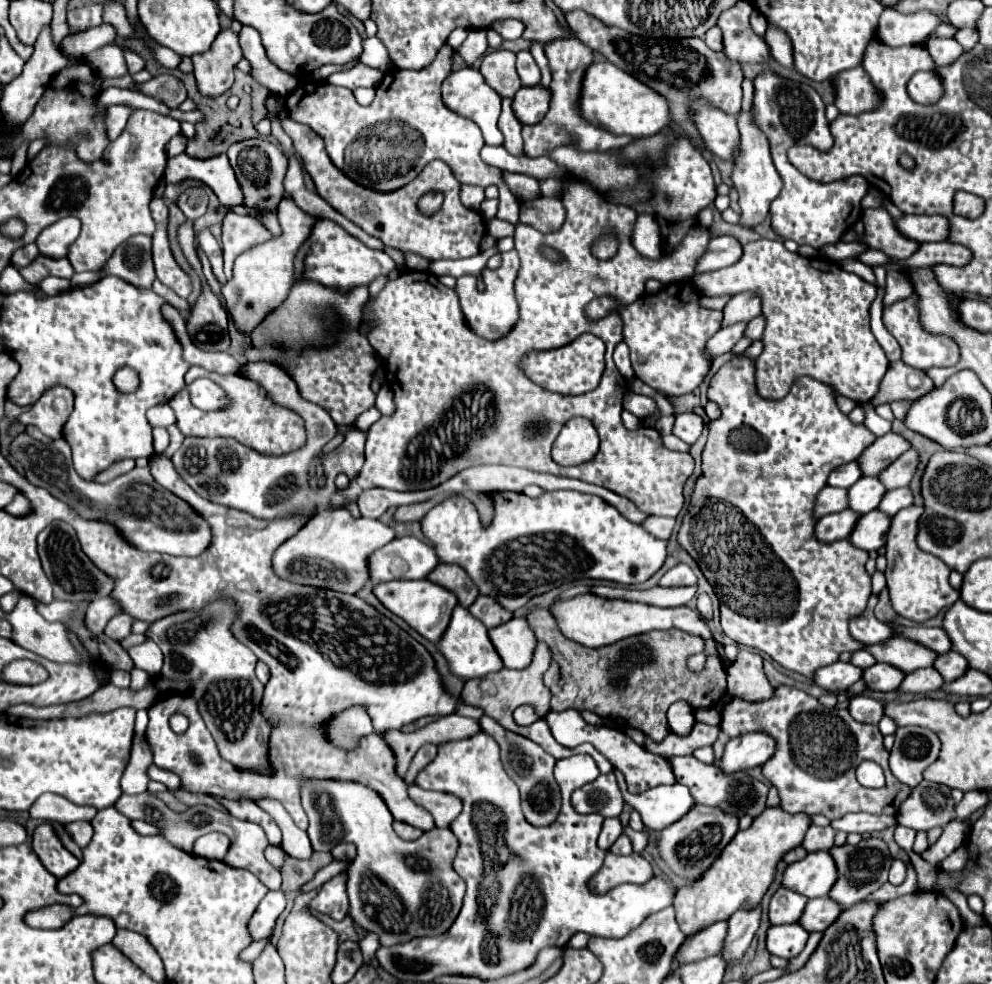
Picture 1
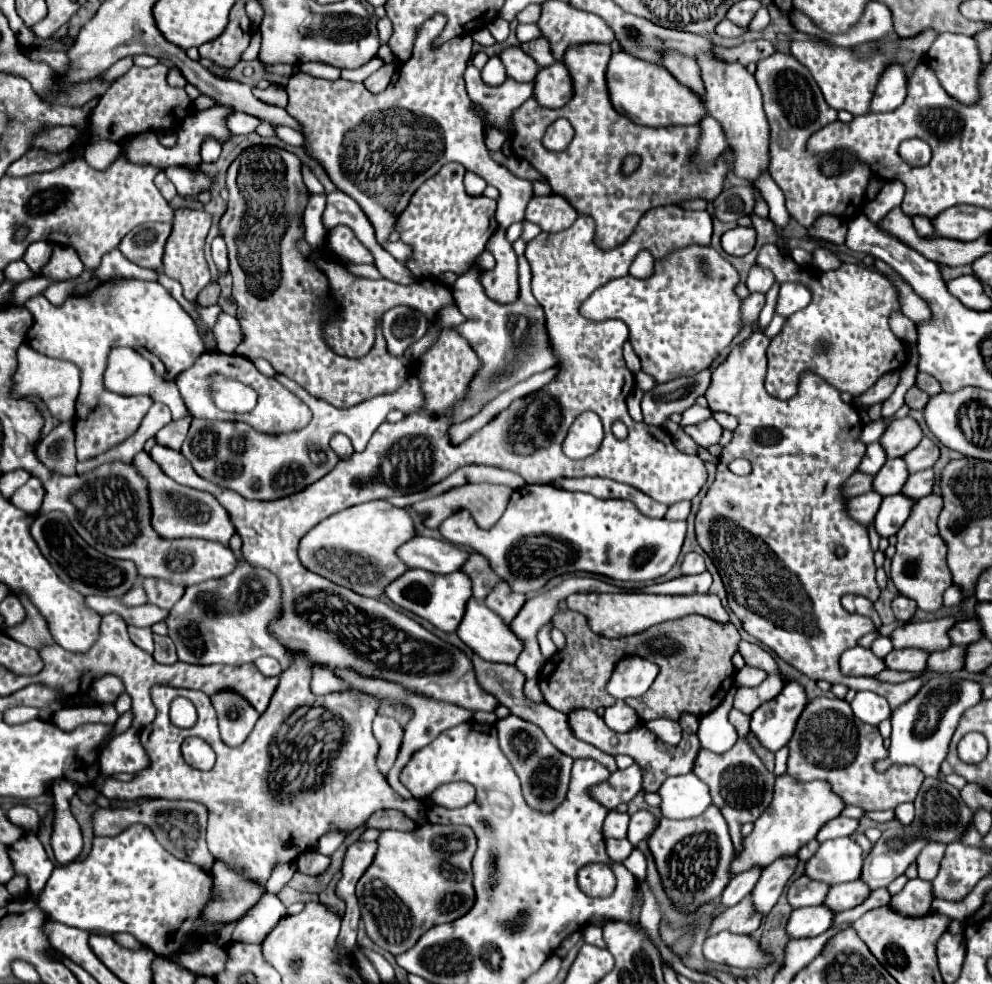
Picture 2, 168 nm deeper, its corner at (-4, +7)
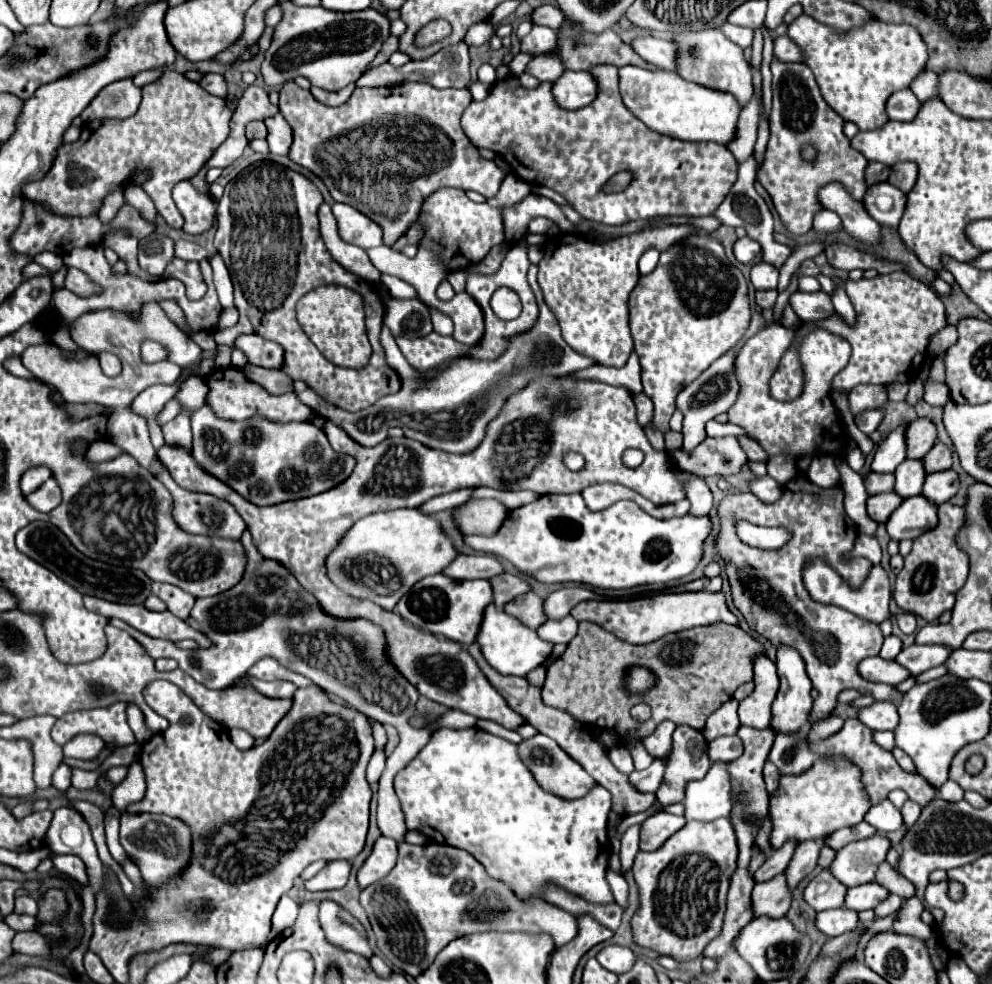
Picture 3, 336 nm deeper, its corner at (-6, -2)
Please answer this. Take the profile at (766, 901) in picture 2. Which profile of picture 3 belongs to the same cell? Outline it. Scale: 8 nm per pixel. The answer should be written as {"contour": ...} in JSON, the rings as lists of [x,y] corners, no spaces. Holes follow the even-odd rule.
{"contour":[[[814,839],[814,841],[798,845],[790,865],[786,867],[790,889],[794,889],[818,865],[818,855],[824,845],[826,845],[826,839]]]}

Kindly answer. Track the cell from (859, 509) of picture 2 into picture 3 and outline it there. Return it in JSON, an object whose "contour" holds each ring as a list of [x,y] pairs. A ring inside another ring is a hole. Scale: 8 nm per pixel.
{"contour":[[[894,491],[890,493],[880,493],[880,495],[872,495],[868,497],[868,515],[878,521],[884,523],[888,521],[888,515],[892,515],[892,511],[902,503],[904,499],[900,499],[900,495],[896,495]]]}

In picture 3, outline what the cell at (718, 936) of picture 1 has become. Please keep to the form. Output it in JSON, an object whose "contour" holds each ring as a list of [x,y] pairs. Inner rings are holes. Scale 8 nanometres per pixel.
{"contour":[[[784,873],[772,877],[770,881],[756,883],[752,891],[754,915],[782,917],[788,913],[792,903],[792,891],[788,891],[788,883],[784,883]]]}

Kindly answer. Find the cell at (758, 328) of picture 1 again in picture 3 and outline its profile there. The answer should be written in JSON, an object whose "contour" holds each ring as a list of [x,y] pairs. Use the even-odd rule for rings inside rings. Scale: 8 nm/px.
{"contour":[[[796,291],[790,297],[790,305],[802,321],[822,321],[836,313],[832,307],[830,295],[826,295],[824,291],[818,291],[818,293]]]}

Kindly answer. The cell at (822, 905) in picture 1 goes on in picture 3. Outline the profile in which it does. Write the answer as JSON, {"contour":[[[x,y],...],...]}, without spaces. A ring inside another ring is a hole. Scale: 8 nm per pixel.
{"contour":[[[866,883],[866,885],[860,885],[860,887],[848,889],[846,907],[854,909],[854,911],[876,909],[878,903],[882,903],[888,895],[890,895],[890,891],[886,887],[882,887],[880,883]]]}

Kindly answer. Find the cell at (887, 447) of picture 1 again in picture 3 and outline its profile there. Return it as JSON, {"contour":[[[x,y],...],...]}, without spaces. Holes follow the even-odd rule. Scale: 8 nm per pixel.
{"contour":[[[926,417],[914,419],[906,433],[908,459],[922,459],[936,443],[936,437],[938,437],[936,425],[930,419],[926,419]]]}

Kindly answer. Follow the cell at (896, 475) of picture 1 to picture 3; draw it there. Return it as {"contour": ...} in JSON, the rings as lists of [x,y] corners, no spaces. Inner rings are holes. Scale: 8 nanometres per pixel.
{"contour":[[[938,441],[938,443],[926,453],[924,465],[926,465],[926,473],[936,473],[936,471],[950,469],[950,467],[952,467],[952,449]]]}

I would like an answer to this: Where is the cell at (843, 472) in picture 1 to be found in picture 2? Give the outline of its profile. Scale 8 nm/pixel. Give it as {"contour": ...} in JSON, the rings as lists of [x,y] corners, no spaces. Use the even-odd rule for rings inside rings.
{"contour":[[[874,442],[874,444],[868,446],[868,450],[866,450],[864,458],[862,458],[862,466],[858,466],[858,470],[864,472],[864,474],[876,474],[882,468],[884,462],[886,462],[884,450],[882,450],[882,446],[878,442]]]}

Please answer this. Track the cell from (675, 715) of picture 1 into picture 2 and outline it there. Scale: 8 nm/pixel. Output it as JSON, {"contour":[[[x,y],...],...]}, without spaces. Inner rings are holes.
{"contour":[[[572,710],[566,716],[568,716],[568,722],[570,722],[570,730],[578,740],[594,744],[596,748],[600,748],[608,754],[626,754],[626,756],[630,756],[642,770],[642,790],[644,792],[656,792],[658,786],[670,776],[688,774],[692,770],[694,758],[700,750],[700,740],[698,740],[698,734],[696,734],[700,718],[694,716],[694,714],[682,714],[682,740],[676,746],[660,744],[654,736],[646,736],[642,724],[636,726],[634,730],[630,730],[630,734],[618,734],[618,732],[610,730],[606,726],[604,718],[598,716],[594,710]]]}

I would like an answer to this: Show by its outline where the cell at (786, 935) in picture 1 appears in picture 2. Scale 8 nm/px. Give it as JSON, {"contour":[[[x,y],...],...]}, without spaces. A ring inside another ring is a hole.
{"contour":[[[824,906],[792,910],[788,924],[786,924],[786,934],[790,940],[818,936],[830,928],[832,918],[834,918],[834,914]]]}

